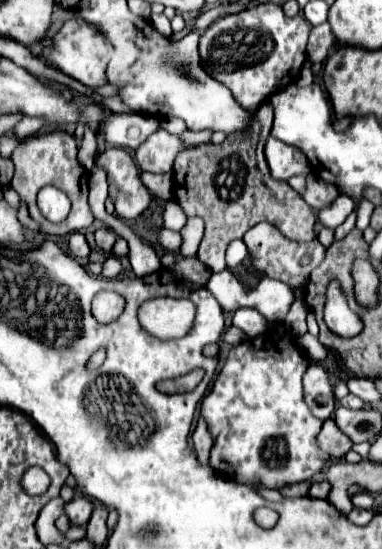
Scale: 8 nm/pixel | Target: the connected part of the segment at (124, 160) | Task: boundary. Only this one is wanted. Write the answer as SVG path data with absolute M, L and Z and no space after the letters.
M106 148L104 152L100 152L96 156L96 164L100 168L104 168L108 172L108 184L110 184L110 194L114 196L116 200L116 214L124 220L134 220L138 218L148 206L150 206L150 192L148 188L142 184L140 180L140 174L138 174L138 168L130 156L130 152L126 148Z

